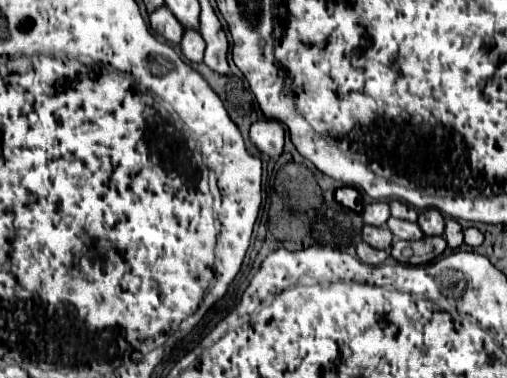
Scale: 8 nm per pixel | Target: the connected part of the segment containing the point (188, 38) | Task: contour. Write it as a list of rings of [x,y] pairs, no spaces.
[[[185,29],[183,39],[181,39],[181,51],[189,61],[201,63],[203,51],[205,51],[205,41],[203,41],[201,33],[195,31],[195,29]]]

